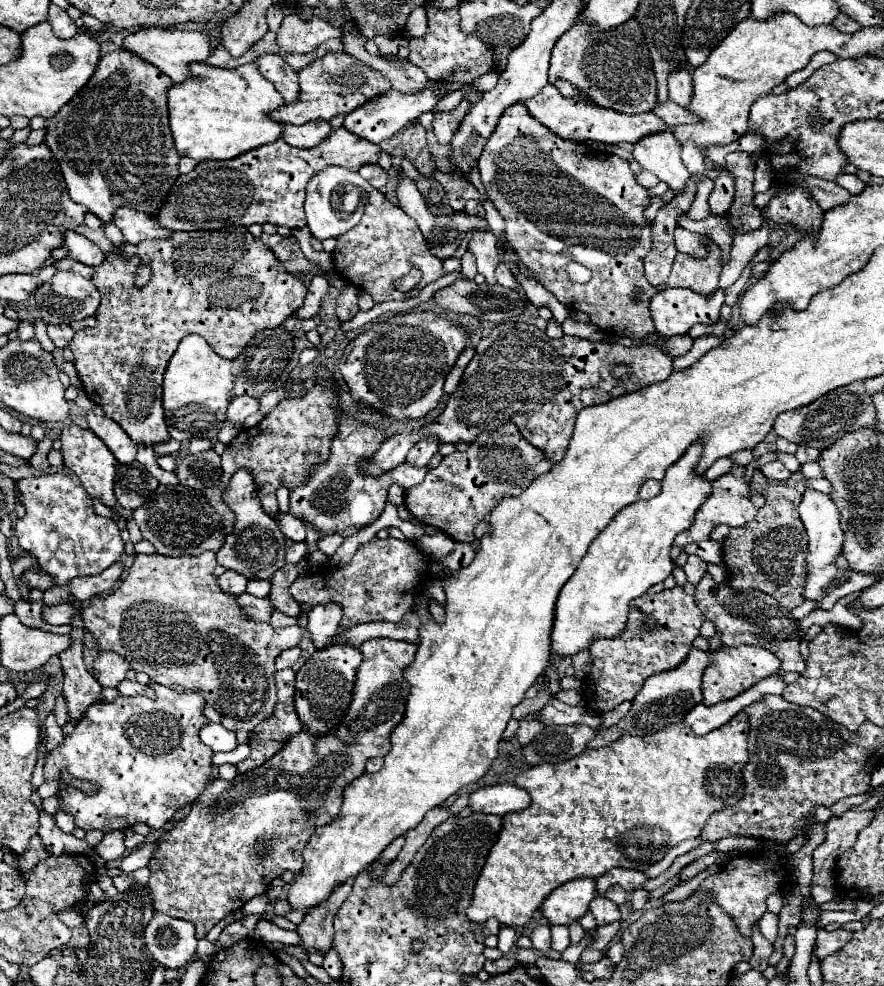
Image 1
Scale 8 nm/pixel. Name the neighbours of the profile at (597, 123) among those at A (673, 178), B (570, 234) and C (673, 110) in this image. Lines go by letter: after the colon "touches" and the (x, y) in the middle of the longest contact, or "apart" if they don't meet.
A: touches (653, 134)
B: touches (552, 130)
C: touches (662, 119)

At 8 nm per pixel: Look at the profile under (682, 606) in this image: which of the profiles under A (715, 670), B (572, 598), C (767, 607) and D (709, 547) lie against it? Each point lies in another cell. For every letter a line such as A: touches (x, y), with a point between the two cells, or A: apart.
A: apart
B: touches (624, 628)
C: touches (698, 608)
D: apart

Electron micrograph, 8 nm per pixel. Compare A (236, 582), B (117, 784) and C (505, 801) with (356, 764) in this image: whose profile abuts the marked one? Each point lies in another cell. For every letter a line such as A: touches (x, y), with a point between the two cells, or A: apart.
A: apart
B: touches (204, 790)
C: apart

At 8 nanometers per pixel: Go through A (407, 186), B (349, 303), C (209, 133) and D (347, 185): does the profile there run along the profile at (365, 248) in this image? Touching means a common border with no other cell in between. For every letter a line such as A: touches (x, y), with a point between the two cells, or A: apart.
A: touches (415, 222)
B: touches (352, 285)
C: apart
D: touches (361, 216)

